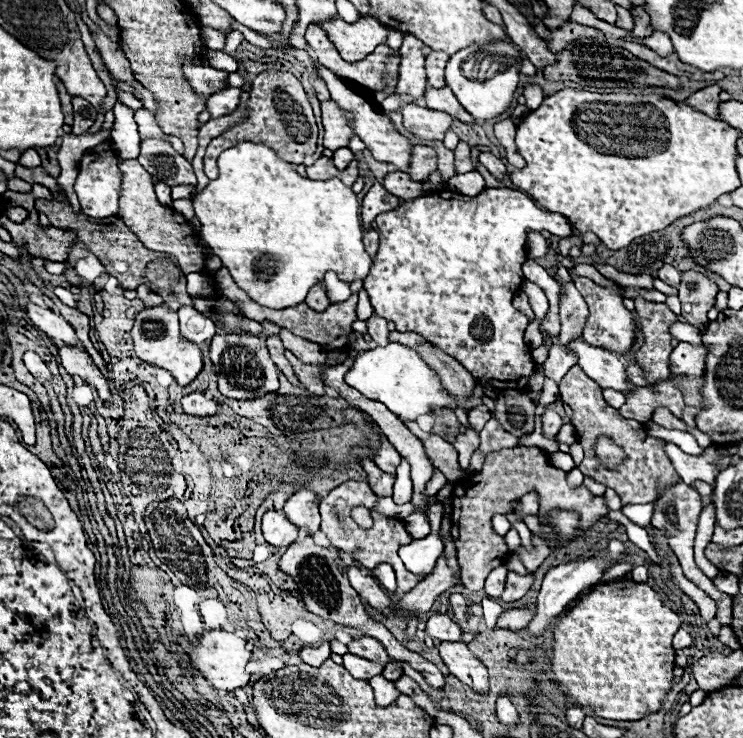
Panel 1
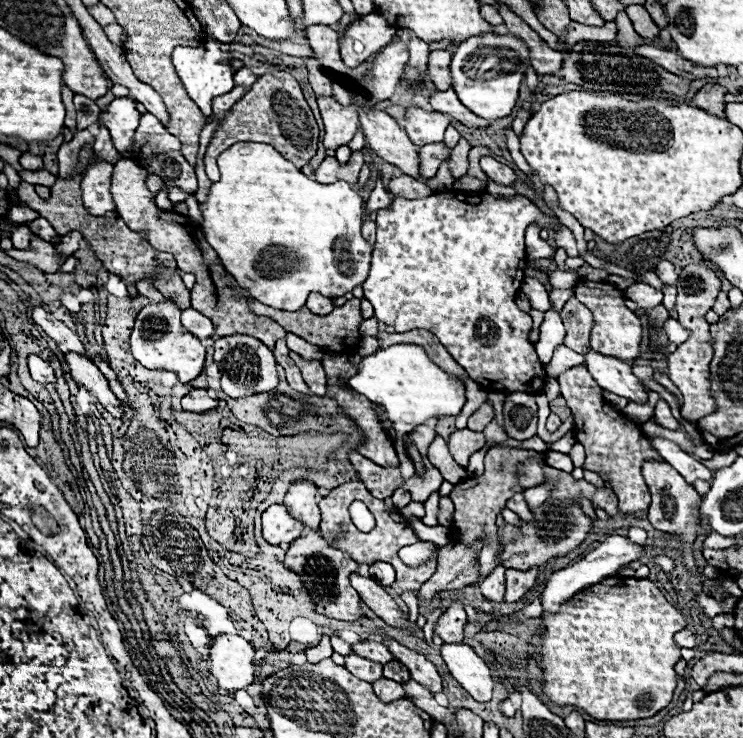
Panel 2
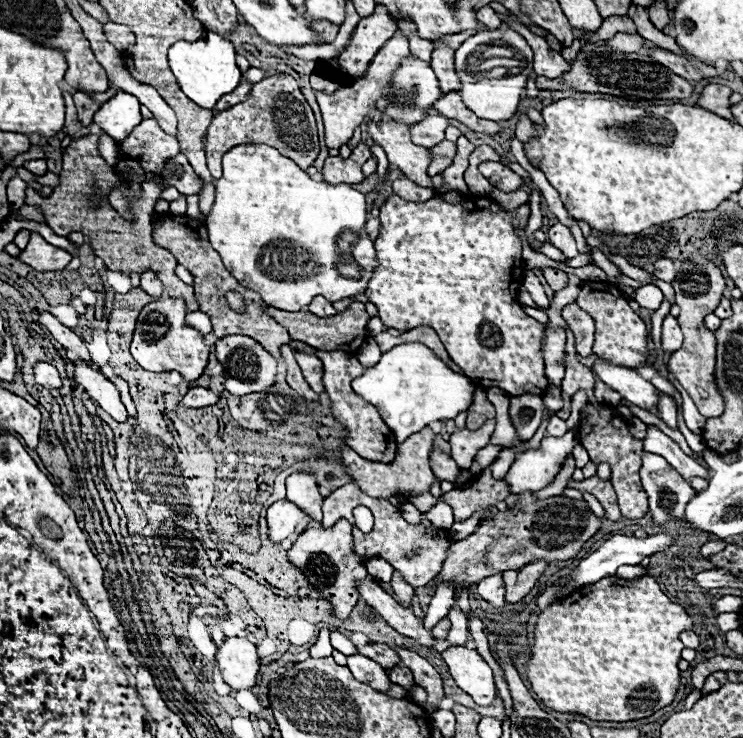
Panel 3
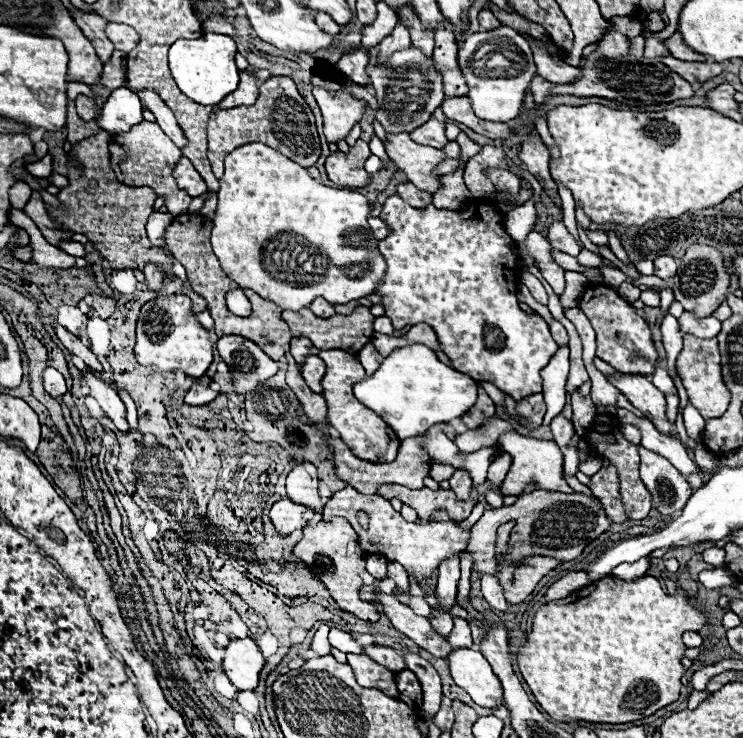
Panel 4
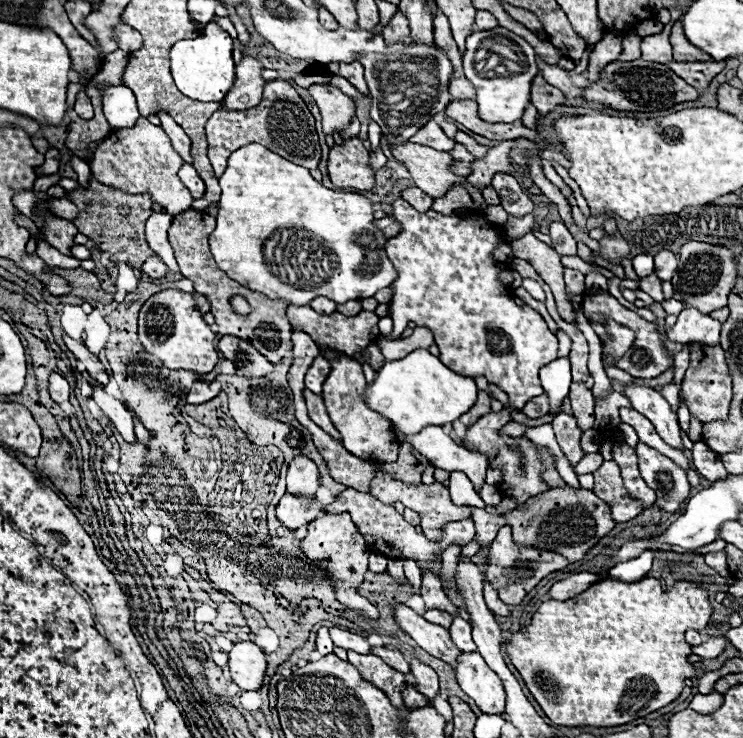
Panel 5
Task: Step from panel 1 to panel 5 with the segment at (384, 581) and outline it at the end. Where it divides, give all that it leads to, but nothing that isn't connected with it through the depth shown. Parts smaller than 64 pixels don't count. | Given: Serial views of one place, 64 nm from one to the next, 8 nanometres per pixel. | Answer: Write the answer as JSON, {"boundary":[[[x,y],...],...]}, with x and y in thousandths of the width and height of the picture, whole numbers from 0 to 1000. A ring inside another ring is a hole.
{"boundary":[[[498,751],[495,772],[498,772],[498,775],[503,775],[503,778],[514,778],[514,775],[520,775],[520,762],[522,762],[522,756],[520,756],[520,753]]]}

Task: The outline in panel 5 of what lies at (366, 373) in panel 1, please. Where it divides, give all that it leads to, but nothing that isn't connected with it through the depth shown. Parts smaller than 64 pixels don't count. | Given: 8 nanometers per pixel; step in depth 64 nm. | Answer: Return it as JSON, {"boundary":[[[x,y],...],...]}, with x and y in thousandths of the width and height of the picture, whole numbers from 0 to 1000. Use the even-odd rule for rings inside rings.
{"boundary":[[[563,472],[538,488],[517,491],[517,496],[506,504],[506,512],[490,526],[487,542],[501,556],[520,564],[538,585],[560,588],[576,575],[598,577],[616,569],[638,550],[641,531],[643,526],[638,512],[608,504],[573,472]]]}

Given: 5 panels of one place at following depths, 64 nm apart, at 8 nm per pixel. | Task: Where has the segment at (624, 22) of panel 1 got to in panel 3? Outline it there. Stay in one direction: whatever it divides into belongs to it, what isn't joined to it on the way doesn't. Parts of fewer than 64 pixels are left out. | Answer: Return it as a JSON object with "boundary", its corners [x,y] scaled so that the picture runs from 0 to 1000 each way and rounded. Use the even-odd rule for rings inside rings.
{"boundary":[[[834,43],[826,51],[821,51],[821,57],[816,57],[821,65],[832,68],[832,70],[859,70],[867,62],[867,51],[859,46],[843,46]]]}

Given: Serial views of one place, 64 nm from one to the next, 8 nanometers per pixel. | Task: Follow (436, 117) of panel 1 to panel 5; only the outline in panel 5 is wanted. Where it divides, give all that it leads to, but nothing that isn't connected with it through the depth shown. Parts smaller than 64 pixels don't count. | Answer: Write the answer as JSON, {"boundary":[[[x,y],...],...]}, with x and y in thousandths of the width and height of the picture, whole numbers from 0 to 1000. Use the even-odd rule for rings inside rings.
{"boundary":[[[579,163],[573,171],[568,171],[552,190],[557,195],[576,195],[579,201],[592,201],[595,206],[606,206],[614,195],[608,187],[603,187],[595,179],[595,173],[584,163]]]}

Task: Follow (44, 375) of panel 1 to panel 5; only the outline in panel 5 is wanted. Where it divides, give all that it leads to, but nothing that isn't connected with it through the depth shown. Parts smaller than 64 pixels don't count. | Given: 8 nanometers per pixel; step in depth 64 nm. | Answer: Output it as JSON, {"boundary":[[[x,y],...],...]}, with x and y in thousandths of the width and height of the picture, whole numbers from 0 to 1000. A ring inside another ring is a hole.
{"boundary":[[[67,507],[65,509],[65,531],[67,531],[73,545],[83,547],[83,545],[92,545],[94,523],[92,523],[92,518],[81,507]]]}

